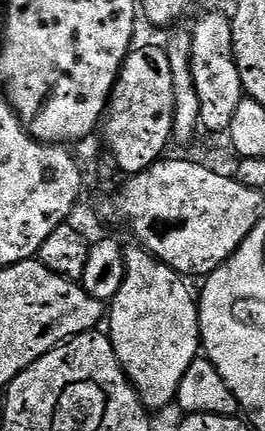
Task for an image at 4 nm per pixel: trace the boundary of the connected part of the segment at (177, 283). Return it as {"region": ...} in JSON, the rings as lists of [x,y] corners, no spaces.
{"region":[[[132,242],[124,248],[126,262],[126,278],[122,282],[122,290],[110,302],[106,312],[106,335],[112,341],[114,354],[124,368],[128,381],[136,388],[145,408],[155,410],[171,405],[178,394],[178,386],[182,383],[186,370],[190,370],[190,362],[201,355],[200,342],[200,309],[194,292],[187,288],[185,277],[181,276],[166,262],[162,262],[153,252],[141,248]]]}

